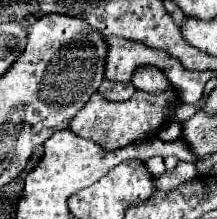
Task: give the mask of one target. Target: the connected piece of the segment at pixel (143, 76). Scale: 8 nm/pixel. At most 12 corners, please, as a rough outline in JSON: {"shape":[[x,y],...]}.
{"shape":[[140,66],[132,84],[146,92],[162,92],[170,84],[162,70]]}

